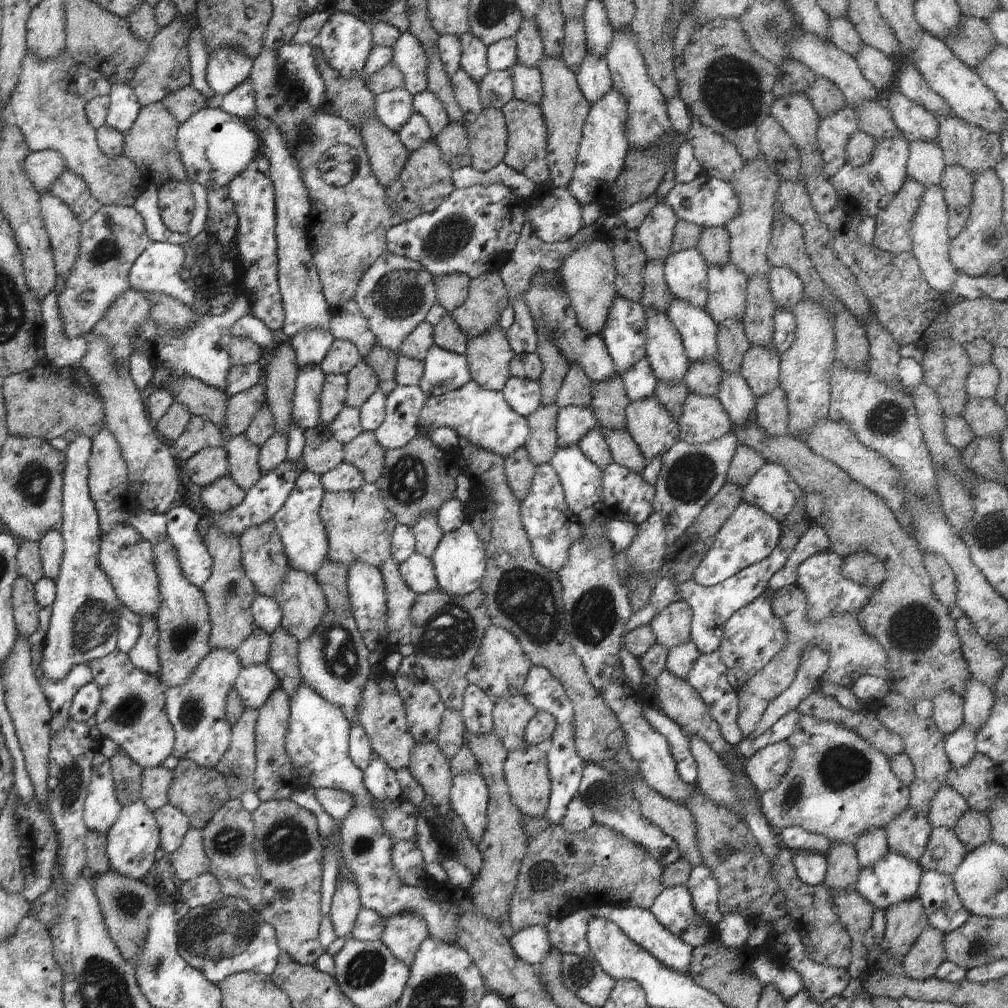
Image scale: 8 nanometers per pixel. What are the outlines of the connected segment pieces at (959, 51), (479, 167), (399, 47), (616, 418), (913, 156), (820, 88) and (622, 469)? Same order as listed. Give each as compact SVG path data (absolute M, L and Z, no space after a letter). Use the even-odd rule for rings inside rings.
M963 15L962 20L959 32L953 33L944 42L964 64L975 69L998 42L985 20L966 15Z
M483 108L466 130L473 169L485 173L503 162L507 151L507 126L501 109Z
M408 30L393 46L393 60L403 74L404 88L415 95L427 89L427 58L420 41Z
M620 375L602 382L592 382L591 407L600 426L622 429L625 426L625 408L631 403Z
M909 142L908 177L929 189L941 184L945 168L944 153L938 143Z
M817 76L805 92L818 116L832 115L846 107L845 96L829 78Z
M610 463L602 472L602 504L610 510L612 518L635 525L643 523L653 511L655 486L648 484L641 474L618 463Z

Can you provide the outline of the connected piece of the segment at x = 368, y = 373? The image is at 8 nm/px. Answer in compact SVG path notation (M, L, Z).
M364 360L358 361L346 374L347 376L347 397L346 407L359 409L369 396L372 396L379 388L377 374L372 367Z

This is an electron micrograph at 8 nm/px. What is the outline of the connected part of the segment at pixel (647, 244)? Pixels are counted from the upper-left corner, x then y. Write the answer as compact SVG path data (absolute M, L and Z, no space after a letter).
M656 204L637 228L638 240L648 261L670 255L675 226L679 219L668 204Z

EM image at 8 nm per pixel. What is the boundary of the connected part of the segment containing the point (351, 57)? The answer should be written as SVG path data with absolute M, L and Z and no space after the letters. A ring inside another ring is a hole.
M334 11L320 28L312 43L321 50L326 62L344 78L351 79L360 74L373 47L371 26L352 13Z

